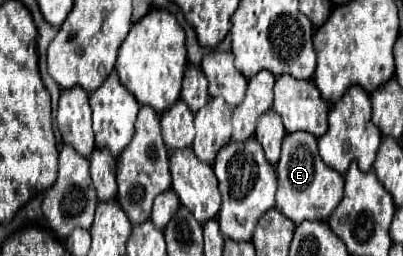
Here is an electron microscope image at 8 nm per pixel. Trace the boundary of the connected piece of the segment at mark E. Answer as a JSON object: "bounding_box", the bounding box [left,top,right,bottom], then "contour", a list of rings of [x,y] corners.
{"bounding_box":[277,133,343,225],"contour":[[[287,133],[277,163],[277,209],[295,225],[303,221],[327,221],[343,197],[343,175],[323,163],[317,151],[317,137],[311,133]]]}

